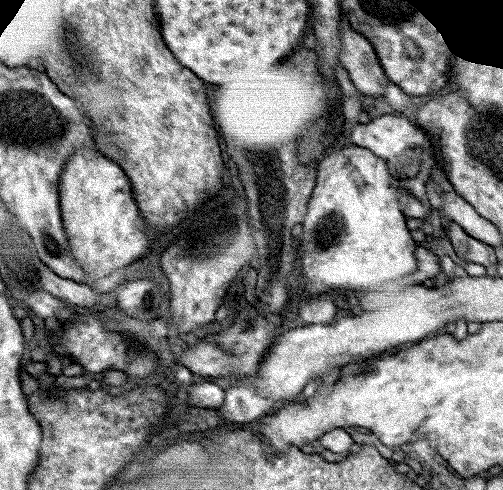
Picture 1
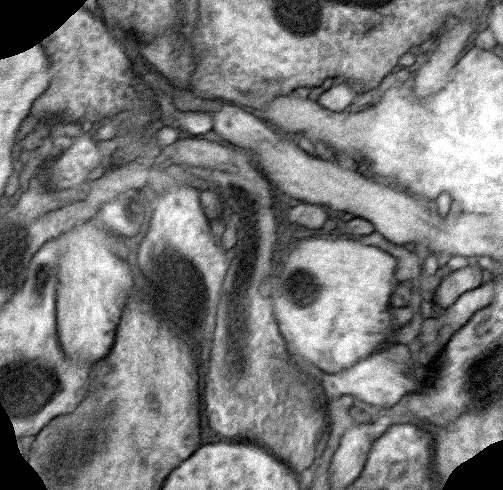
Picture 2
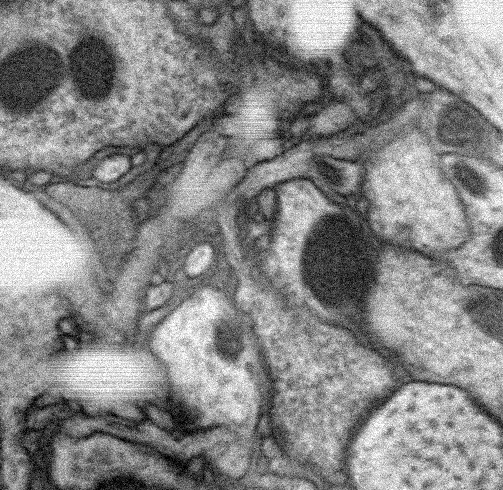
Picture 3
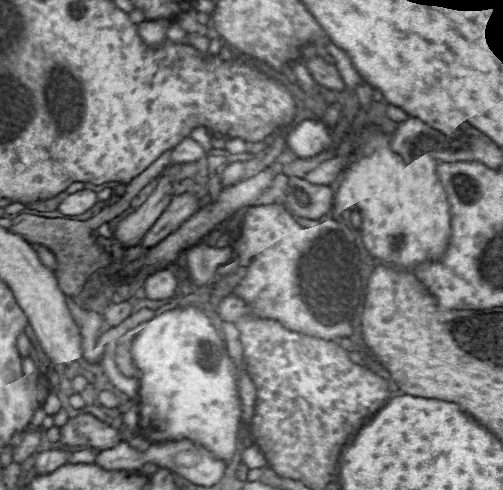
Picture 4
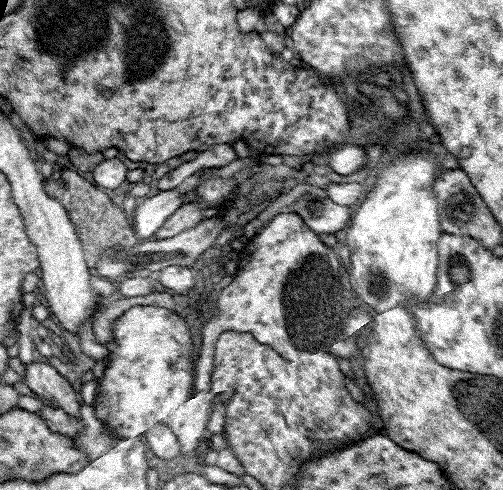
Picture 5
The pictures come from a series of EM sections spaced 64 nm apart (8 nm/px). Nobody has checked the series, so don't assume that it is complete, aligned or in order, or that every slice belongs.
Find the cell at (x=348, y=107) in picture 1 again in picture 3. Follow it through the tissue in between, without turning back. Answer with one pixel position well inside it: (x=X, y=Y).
(x=280, y=464)

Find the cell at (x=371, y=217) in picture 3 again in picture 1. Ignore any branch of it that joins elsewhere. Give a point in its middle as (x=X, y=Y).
(x=105, y=232)

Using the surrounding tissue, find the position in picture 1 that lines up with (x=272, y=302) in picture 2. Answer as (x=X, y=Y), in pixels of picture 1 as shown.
(x=306, y=217)

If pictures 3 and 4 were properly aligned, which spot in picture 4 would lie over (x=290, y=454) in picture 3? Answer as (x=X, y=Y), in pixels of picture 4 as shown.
(x=277, y=463)

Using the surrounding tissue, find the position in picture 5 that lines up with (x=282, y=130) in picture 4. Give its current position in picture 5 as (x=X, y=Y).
(x=324, y=146)

